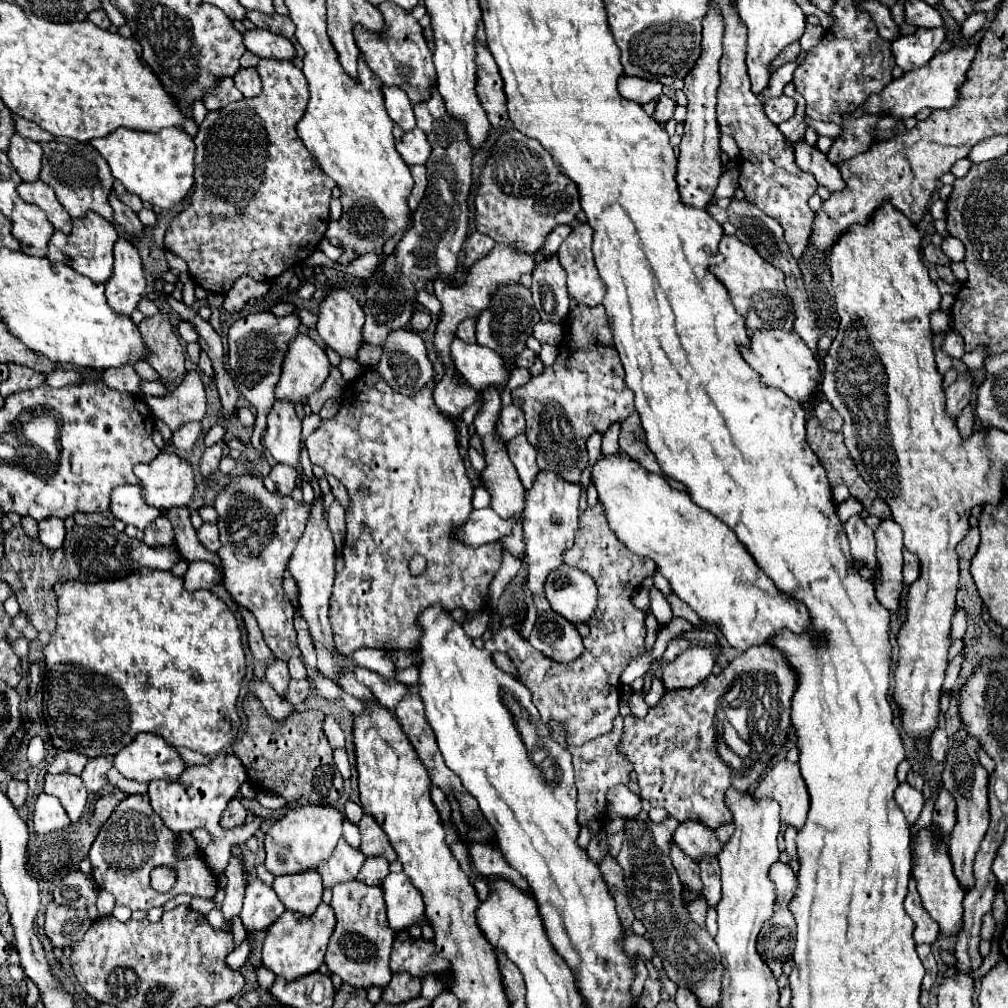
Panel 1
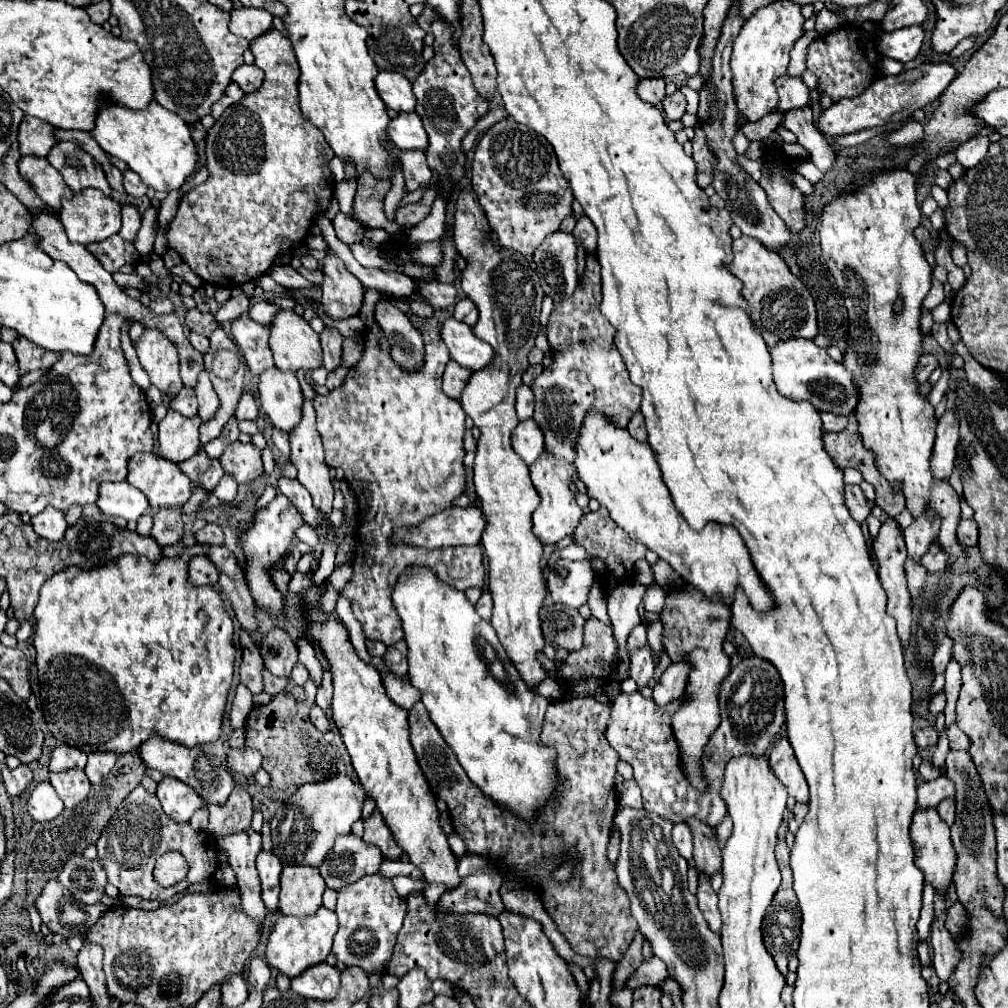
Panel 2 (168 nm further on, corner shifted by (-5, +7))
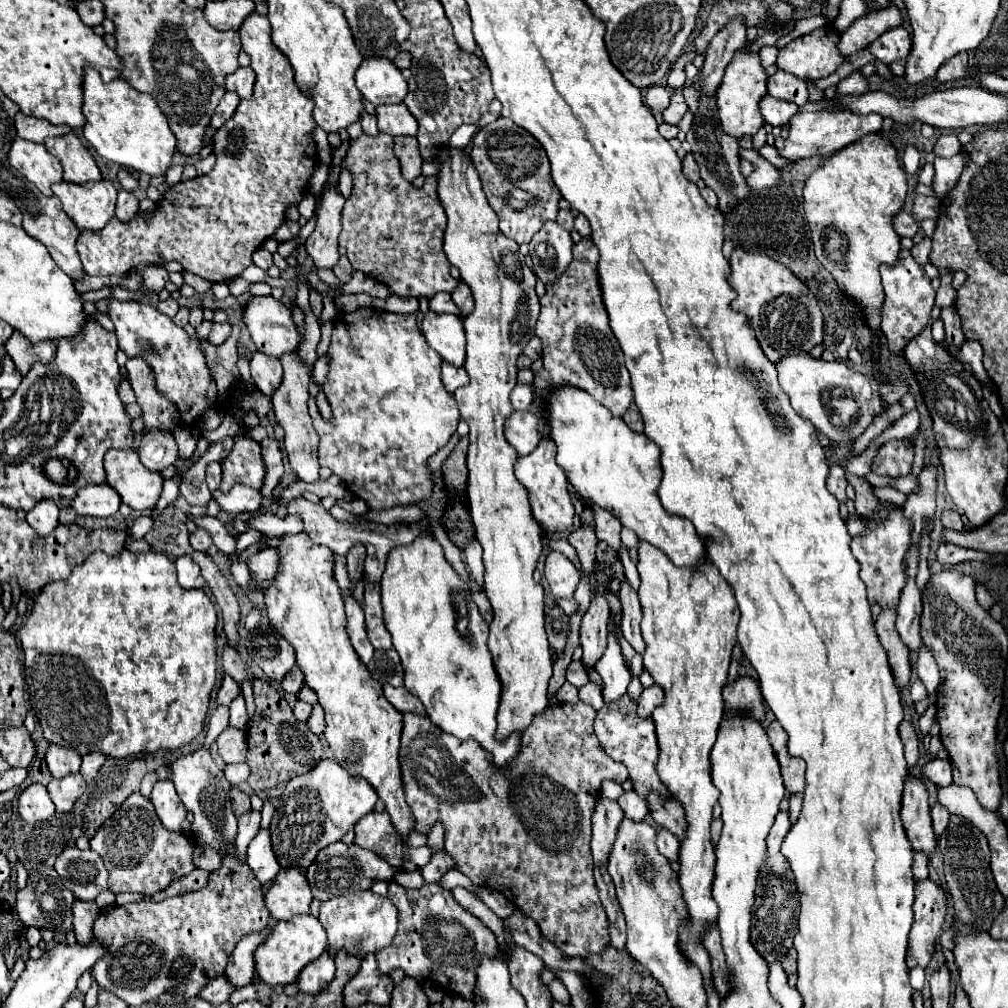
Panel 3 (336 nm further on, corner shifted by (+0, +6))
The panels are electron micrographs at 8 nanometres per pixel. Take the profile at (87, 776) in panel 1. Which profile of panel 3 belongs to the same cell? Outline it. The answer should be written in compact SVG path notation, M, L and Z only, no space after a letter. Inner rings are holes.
M89 752L89 754L85 754L81 770L79 770L81 776L83 776L83 780L91 782L97 776L99 768L103 766L103 762L105 762L105 754L101 754L101 752Z

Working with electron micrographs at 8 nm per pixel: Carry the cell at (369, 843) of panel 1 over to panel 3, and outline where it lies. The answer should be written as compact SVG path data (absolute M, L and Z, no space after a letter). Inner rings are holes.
M371 812L355 824L355 844L375 852L391 866L403 866L403 840L391 824L391 818L383 812Z

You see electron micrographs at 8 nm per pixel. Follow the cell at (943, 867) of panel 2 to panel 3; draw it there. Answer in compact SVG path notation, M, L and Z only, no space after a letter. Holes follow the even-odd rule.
M911 776L905 780L903 798L901 798L901 820L907 832L907 838L915 850L923 850L925 854L933 854L937 846L937 836L933 832L927 790L925 784Z

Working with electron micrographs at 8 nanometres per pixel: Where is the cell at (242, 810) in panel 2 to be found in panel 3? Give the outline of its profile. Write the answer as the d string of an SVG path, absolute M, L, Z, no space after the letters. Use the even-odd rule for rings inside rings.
M239 788L231 790L231 804L233 804L233 810L235 810L237 816L243 814L243 812L247 812L247 808L251 808L249 806L249 796L245 792L241 792Z

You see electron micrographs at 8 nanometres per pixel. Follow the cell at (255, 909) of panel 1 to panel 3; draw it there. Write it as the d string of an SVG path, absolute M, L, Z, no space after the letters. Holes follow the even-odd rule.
M261 828L259 834L251 840L251 844L247 848L247 864L253 868L253 872L261 884L269 884L275 878L275 874L279 872L281 866L277 864L277 858L273 854L269 830Z

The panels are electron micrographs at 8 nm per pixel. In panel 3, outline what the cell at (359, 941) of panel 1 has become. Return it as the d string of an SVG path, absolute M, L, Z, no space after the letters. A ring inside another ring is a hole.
M357 890L349 896L331 898L331 902L321 904L319 922L327 932L329 948L335 952L339 948L345 948L347 952L365 958L365 954L381 950L383 946L389 946L395 938L397 930L397 910L385 896L371 894L371 890Z

